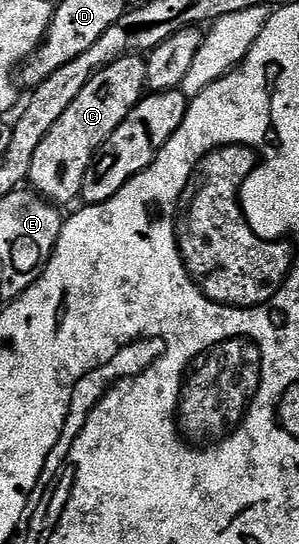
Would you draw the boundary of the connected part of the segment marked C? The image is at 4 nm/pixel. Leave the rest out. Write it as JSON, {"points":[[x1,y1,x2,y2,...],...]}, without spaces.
{"points":[[139,54,122,56,94,72,89,82,85,82,81,94,69,102,69,110,65,110,65,114,53,122,45,138,41,138,41,144,29,162,27,180,30,187,56,206,64,206,70,200,78,201,85,170,95,151,107,141,113,130,117,130,117,126,121,126,121,122,125,122,133,106,143,99,146,88,147,61]]}

